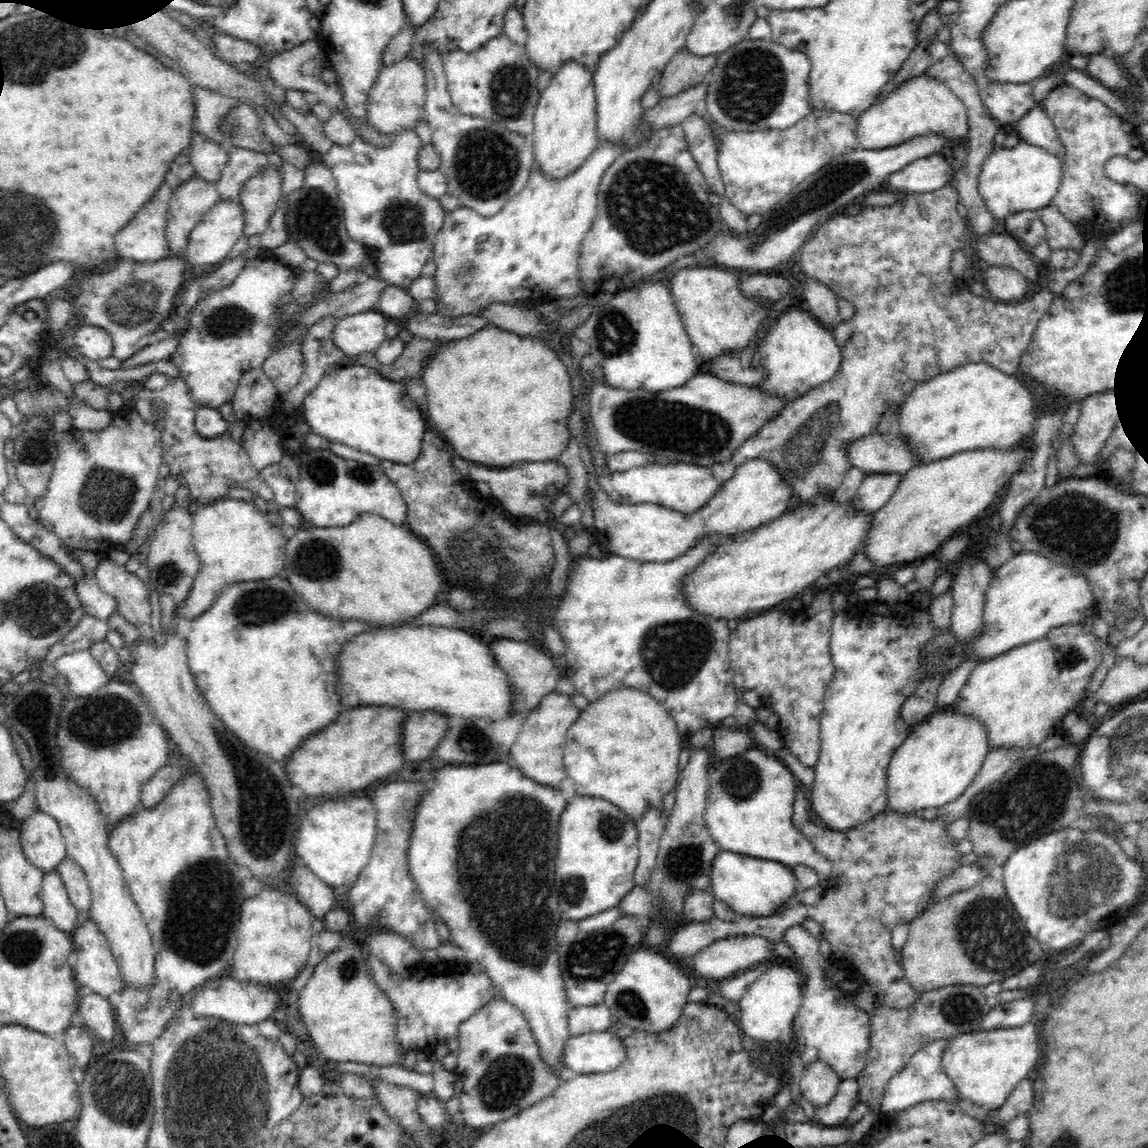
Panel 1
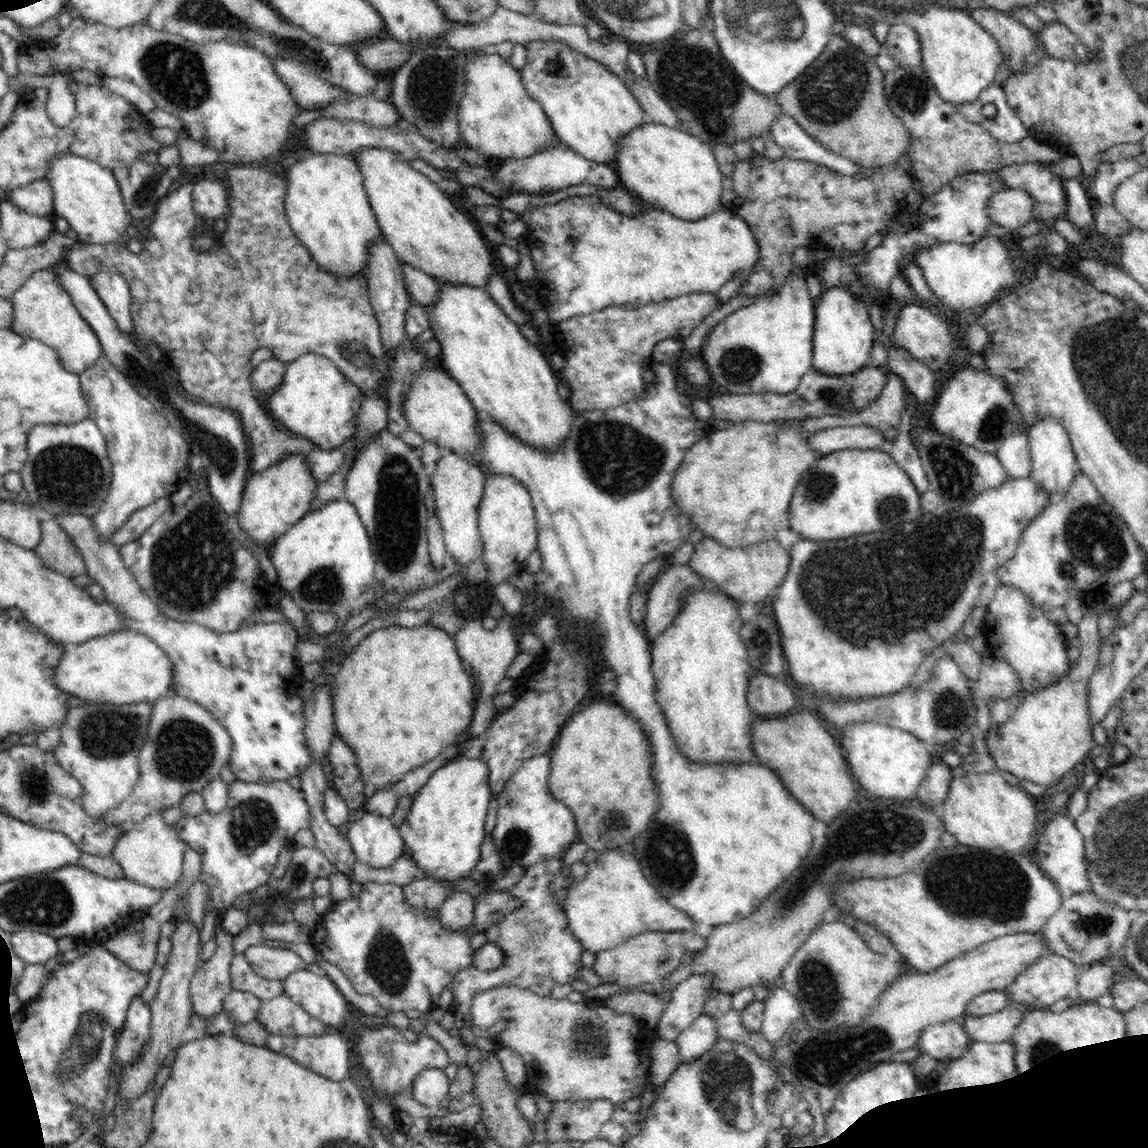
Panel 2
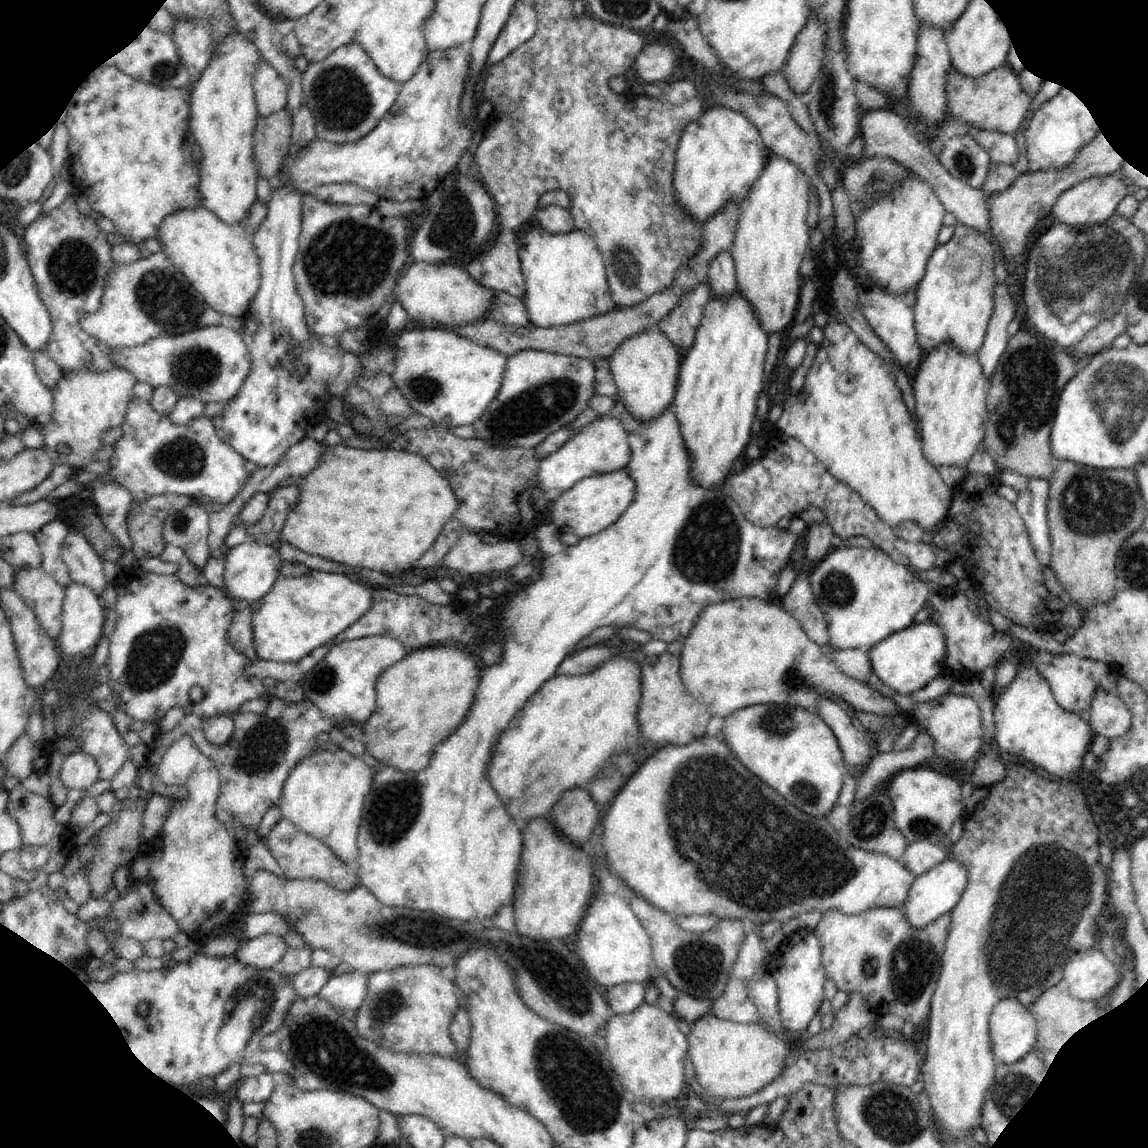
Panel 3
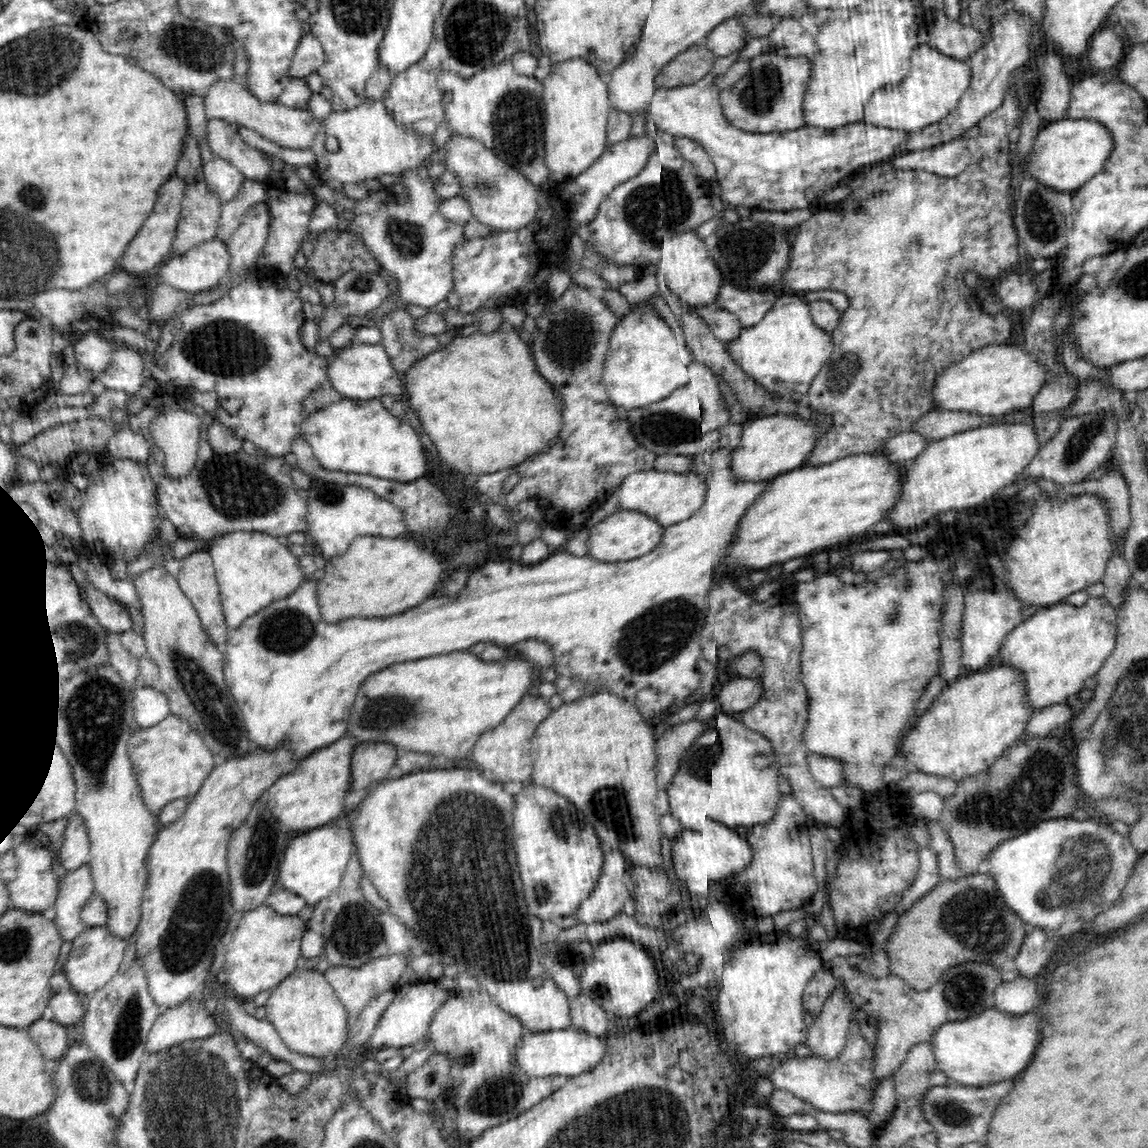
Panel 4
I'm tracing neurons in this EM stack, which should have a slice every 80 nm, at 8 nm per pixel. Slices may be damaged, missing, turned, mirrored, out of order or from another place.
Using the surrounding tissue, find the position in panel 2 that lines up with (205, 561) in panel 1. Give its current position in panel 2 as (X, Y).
(640, 927)

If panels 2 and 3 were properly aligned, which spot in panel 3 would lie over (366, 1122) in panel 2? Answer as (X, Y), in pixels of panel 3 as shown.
(16, 736)

